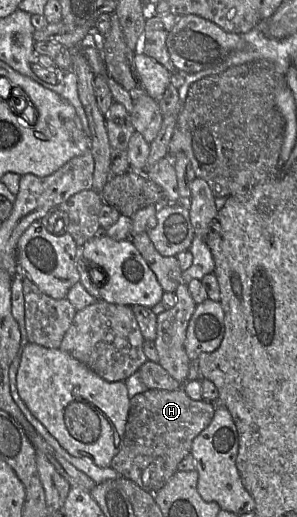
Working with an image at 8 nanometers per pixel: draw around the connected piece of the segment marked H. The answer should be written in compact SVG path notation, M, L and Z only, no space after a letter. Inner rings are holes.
M183 388L178 390L148 389L134 395L130 398L125 433L118 452L111 461L110 468L119 473L120 477L130 479L142 489L155 494L177 472L179 463L191 454L193 440L210 425L215 410L215 403L206 400L193 400Z

